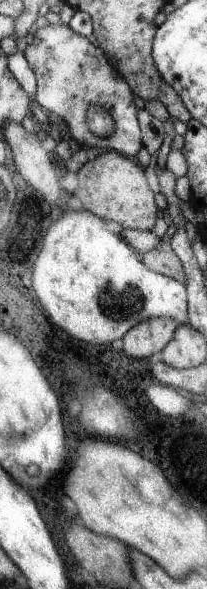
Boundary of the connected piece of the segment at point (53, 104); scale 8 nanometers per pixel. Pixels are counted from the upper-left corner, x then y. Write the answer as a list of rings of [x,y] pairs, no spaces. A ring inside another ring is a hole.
[[[49,24],[33,30],[24,55],[37,79],[35,103],[51,117],[66,122],[74,147],[121,151],[131,158],[140,153],[143,143],[133,90],[93,39],[78,35],[66,24]],[[90,106],[110,112],[116,125],[111,136],[103,138],[90,131]]]

